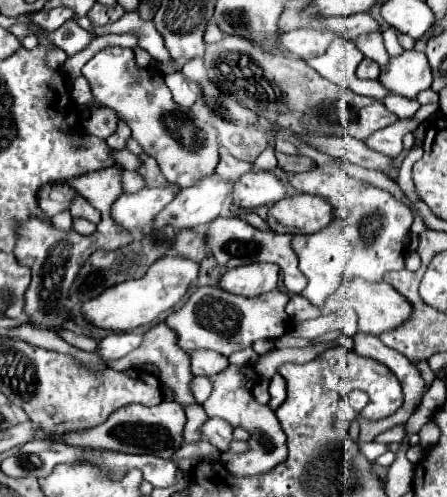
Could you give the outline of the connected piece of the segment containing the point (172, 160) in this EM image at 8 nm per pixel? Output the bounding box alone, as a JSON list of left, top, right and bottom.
[81,46,219,188]

